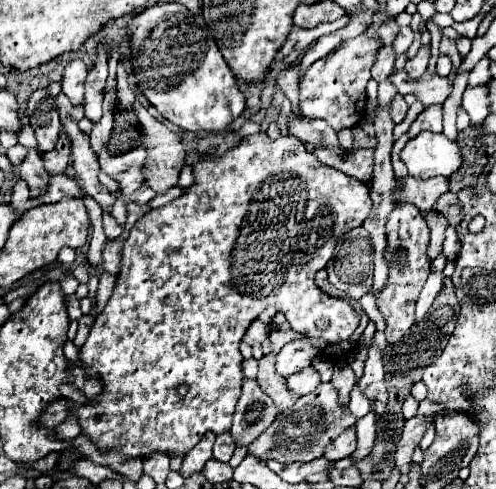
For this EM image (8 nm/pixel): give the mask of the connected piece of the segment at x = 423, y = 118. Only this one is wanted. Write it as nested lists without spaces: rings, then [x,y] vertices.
[[[428,105],[416,117],[416,121],[410,125],[408,135],[416,137],[424,129],[428,129],[428,131],[442,131],[442,105]]]

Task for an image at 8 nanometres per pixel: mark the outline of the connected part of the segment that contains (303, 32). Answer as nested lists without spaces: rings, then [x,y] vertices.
[[[344,15],[344,17],[340,17],[338,21],[332,21],[332,23],[316,25],[316,29],[298,29],[298,27],[294,25],[292,31],[288,33],[288,37],[286,37],[282,49],[280,49],[278,53],[280,53],[280,57],[284,59],[292,49],[304,51],[308,45],[312,45],[312,43],[314,43],[316,39],[320,39],[322,35],[332,33],[332,31],[336,31],[336,29],[340,29],[340,27],[346,27],[348,21],[350,21],[350,15]]]

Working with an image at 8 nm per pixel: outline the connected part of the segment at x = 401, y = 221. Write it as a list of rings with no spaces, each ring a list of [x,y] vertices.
[[[396,205],[394,213],[390,213],[386,221],[386,263],[390,265],[390,277],[386,281],[386,289],[376,293],[378,311],[386,321],[386,341],[396,343],[414,323],[414,303],[422,285],[430,275],[430,259],[426,257],[426,249],[430,243],[430,229],[422,217],[422,213],[410,205]]]

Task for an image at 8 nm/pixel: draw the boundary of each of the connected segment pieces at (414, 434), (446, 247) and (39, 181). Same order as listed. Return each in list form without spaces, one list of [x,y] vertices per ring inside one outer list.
[[[412,417],[412,419],[406,419],[404,421],[404,427],[402,427],[402,433],[398,437],[398,443],[396,443],[396,465],[402,473],[406,473],[406,467],[412,463],[412,451],[416,445],[420,445],[420,439],[426,431],[426,423],[430,421],[432,417]]]
[[[448,225],[445,235],[446,238],[443,243],[443,253],[448,260],[455,261],[461,246],[460,241],[458,239],[455,229],[451,225]]]
[[[28,149],[26,159],[18,165],[16,171],[18,171],[18,175],[28,183],[32,197],[34,197],[34,195],[40,195],[40,193],[46,189],[50,175],[44,171],[42,159],[40,159],[40,155],[38,155],[34,149]]]

